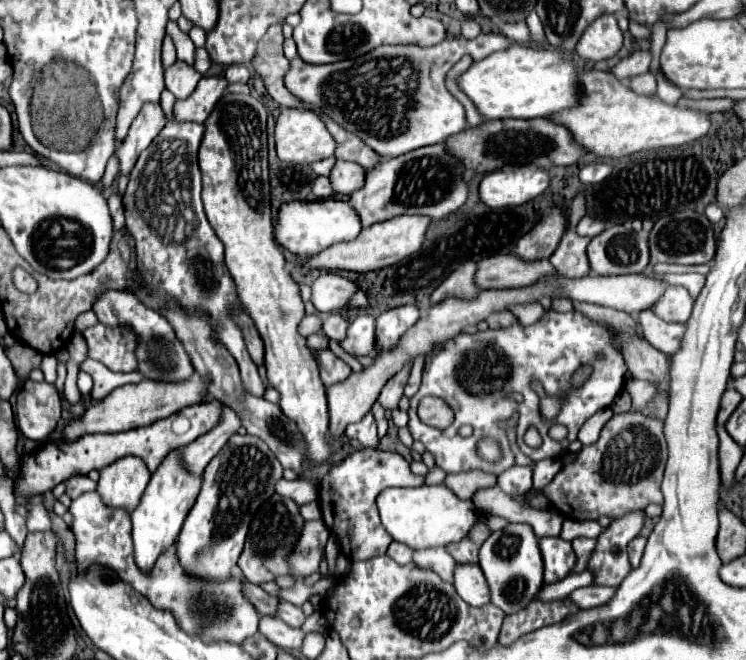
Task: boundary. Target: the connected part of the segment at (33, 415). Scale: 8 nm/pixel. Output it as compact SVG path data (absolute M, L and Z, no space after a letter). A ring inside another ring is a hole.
M24 381L24 387L18 389L16 395L16 405L14 405L14 413L16 413L16 423L22 431L24 437L34 439L34 441L46 441L50 439L50 435L54 433L58 419L60 419L60 395L56 391L56 387L52 383L36 383L36 381Z

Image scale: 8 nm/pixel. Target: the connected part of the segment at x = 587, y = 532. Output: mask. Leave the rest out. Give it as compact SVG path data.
M566 519L560 537L566 541L572 541L574 537L598 537L598 533L602 531L602 527L596 521L574 521L574 519Z

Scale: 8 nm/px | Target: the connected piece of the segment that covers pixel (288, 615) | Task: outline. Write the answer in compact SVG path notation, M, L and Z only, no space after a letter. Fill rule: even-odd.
M280 601L278 617L280 617L284 623L288 623L290 627L302 627L302 623L306 621L304 611L302 611L298 605L292 605L292 603L288 603L288 601Z

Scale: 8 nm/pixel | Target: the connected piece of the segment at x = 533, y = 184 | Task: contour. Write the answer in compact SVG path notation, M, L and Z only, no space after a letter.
M536 165L508 167L484 175L480 181L480 201L490 209L516 207L532 201L542 191L546 191L550 177L544 169Z

